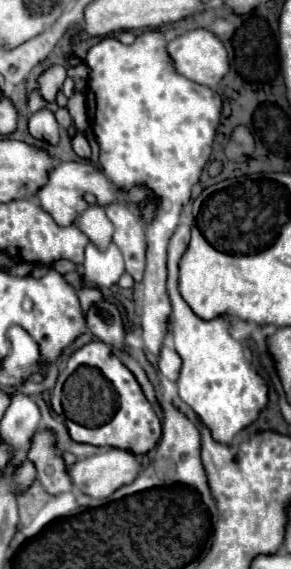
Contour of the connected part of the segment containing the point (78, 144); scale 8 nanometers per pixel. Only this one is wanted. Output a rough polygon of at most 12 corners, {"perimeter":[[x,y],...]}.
{"perimeter":[[75,132],[71,144],[77,156],[89,158],[91,146],[83,132]]}

